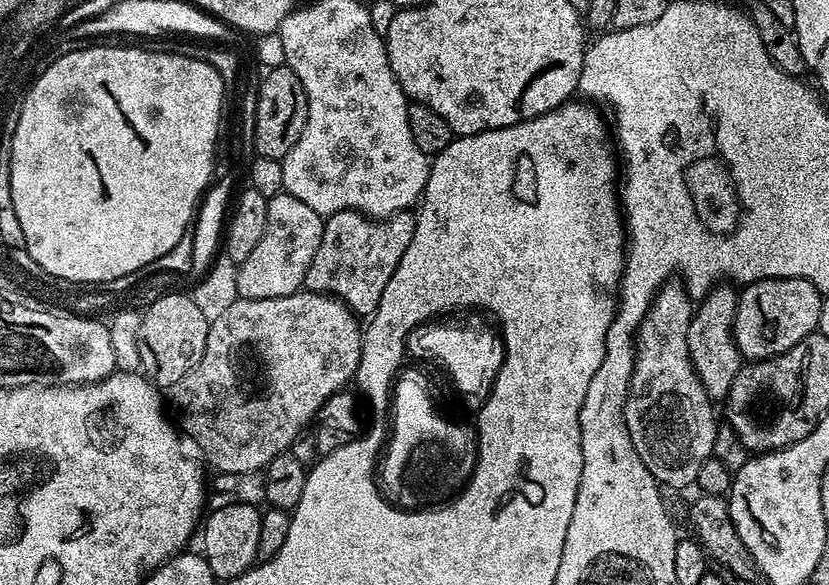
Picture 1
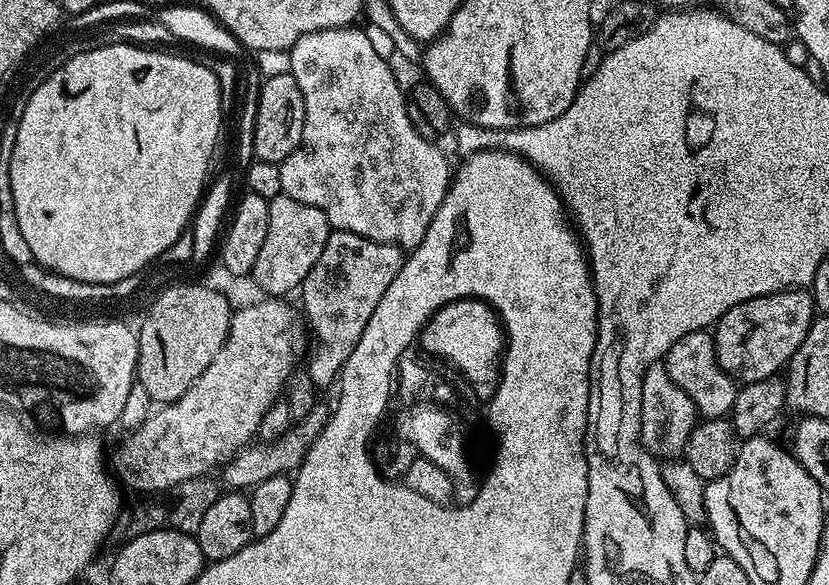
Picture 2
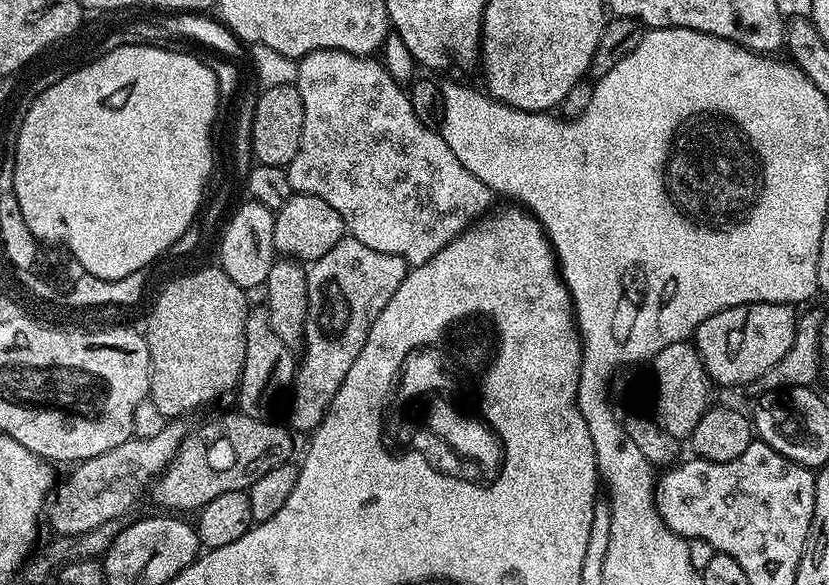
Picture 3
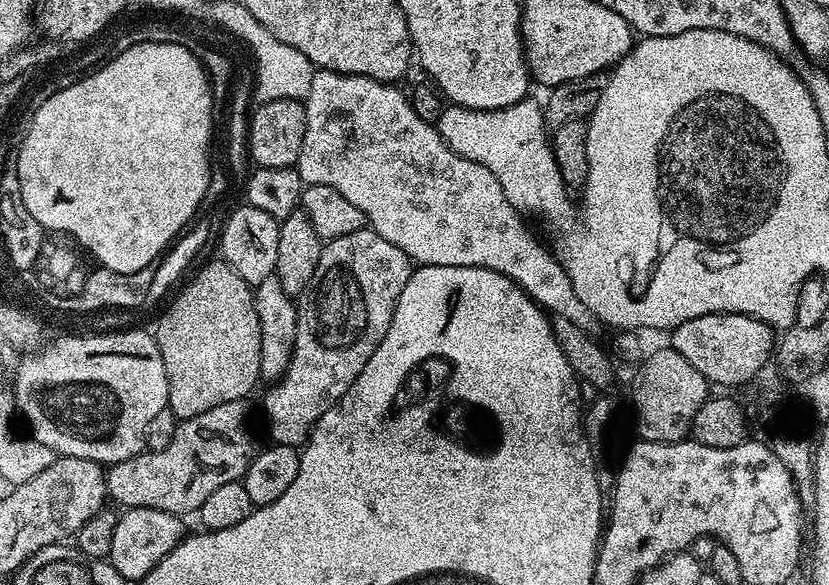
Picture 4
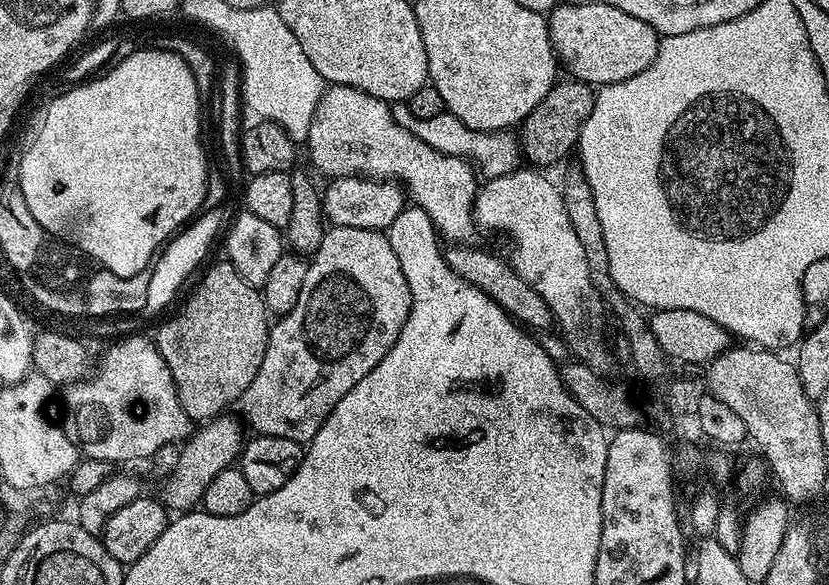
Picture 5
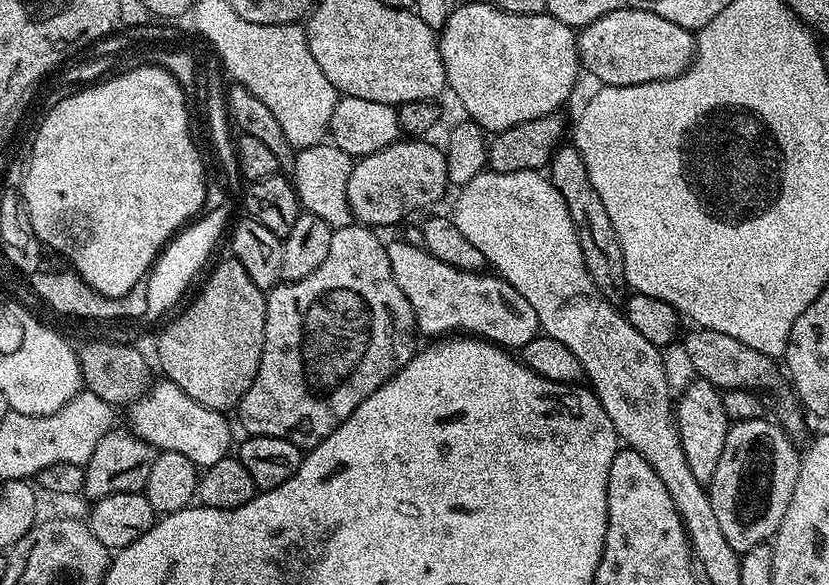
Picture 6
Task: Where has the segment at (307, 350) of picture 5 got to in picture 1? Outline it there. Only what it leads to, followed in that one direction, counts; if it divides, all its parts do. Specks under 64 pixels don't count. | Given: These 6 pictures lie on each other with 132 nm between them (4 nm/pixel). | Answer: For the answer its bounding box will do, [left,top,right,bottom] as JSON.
[304,211,416,318]

